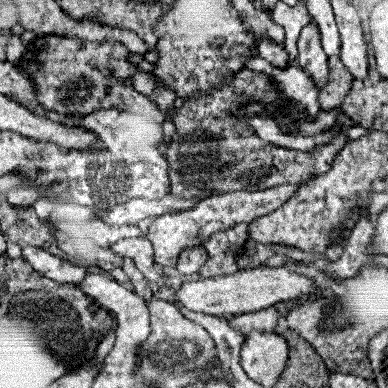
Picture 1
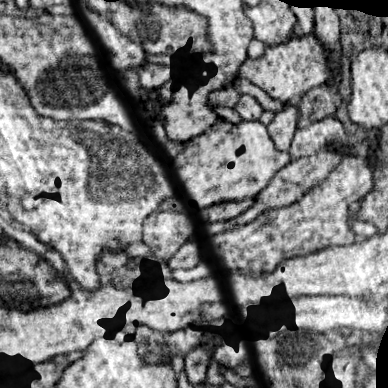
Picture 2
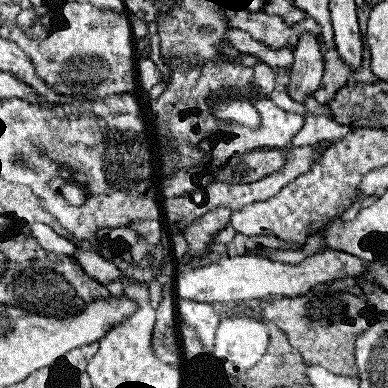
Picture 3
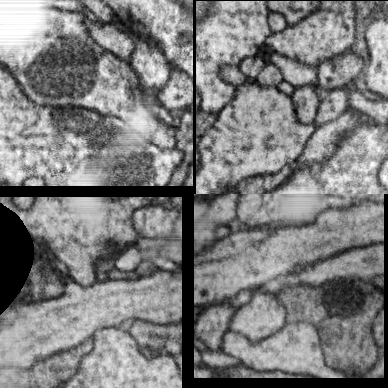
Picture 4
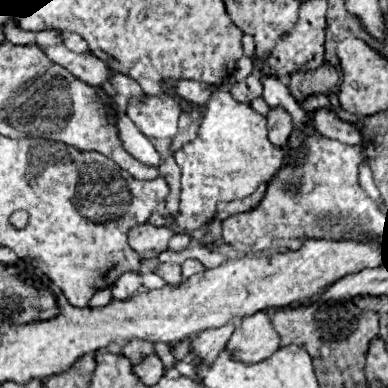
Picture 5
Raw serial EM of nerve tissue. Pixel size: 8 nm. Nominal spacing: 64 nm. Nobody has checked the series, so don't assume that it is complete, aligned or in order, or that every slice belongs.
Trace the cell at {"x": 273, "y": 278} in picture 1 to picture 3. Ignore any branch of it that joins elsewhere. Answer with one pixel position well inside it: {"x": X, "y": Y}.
{"x": 238, "y": 278}

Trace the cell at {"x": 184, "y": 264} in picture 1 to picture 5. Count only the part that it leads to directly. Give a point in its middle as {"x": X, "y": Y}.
{"x": 171, "y": 273}

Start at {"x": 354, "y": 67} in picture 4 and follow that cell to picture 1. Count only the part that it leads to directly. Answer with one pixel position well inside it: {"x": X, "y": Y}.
{"x": 332, "y": 96}

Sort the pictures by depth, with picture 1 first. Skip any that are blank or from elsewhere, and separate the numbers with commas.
1, 3, 2, 4, 5

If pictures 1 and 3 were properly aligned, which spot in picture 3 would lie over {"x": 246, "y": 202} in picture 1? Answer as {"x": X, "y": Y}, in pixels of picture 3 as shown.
{"x": 230, "y": 193}

